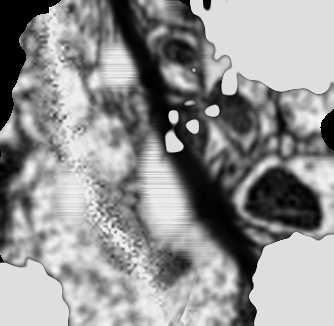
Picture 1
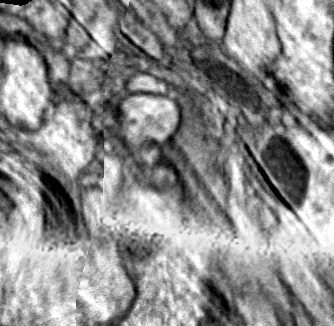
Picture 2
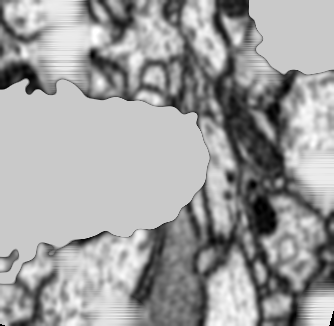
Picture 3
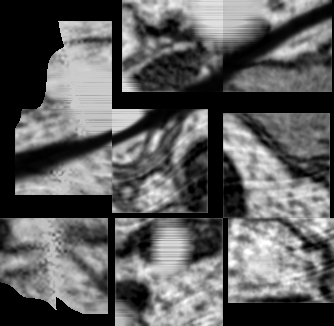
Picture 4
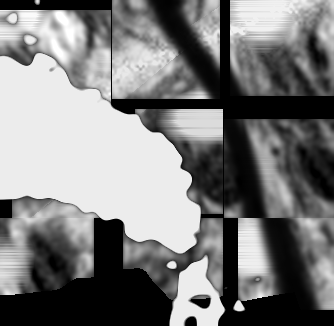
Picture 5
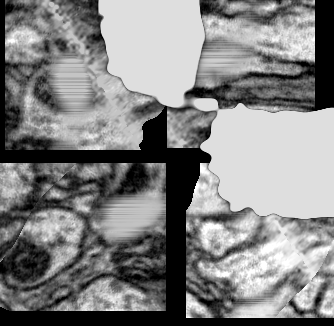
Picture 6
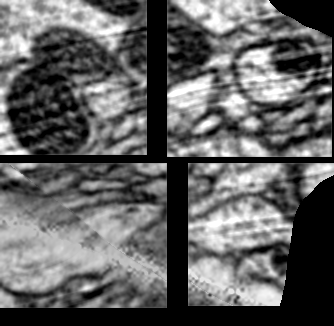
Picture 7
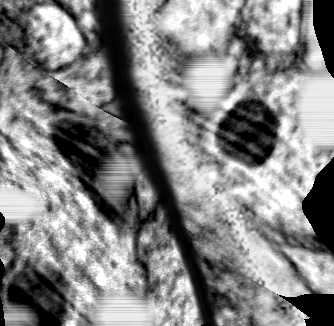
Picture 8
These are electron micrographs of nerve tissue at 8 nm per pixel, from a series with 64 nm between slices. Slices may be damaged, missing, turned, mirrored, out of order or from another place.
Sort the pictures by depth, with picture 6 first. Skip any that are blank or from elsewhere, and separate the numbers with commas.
6, 7, 3, 5, 4, 2, 1, 8

